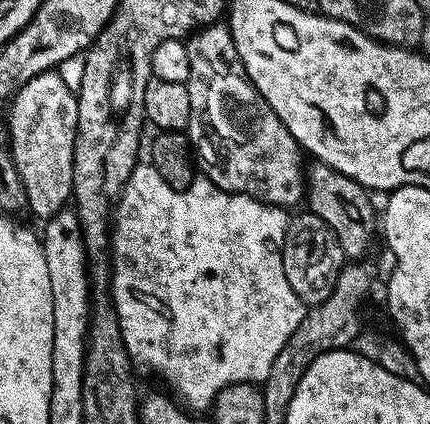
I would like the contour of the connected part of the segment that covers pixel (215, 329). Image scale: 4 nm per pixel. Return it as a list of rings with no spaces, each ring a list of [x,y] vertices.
[[[138,162],[134,167],[127,185],[117,201],[115,214],[111,220],[113,246],[111,248],[111,294],[113,308],[117,311],[117,320],[121,326],[121,339],[125,343],[130,360],[142,363],[153,371],[165,375],[165,379],[193,407],[208,408],[213,398],[233,383],[260,384],[271,373],[275,357],[287,344],[291,333],[303,321],[307,304],[291,289],[287,273],[283,273],[281,248],[285,245],[285,234],[291,222],[291,215],[286,208],[272,207],[269,203],[260,203],[249,195],[232,195],[219,189],[211,180],[204,177],[194,178],[192,185],[183,192],[163,189],[161,174],[148,162]]]

